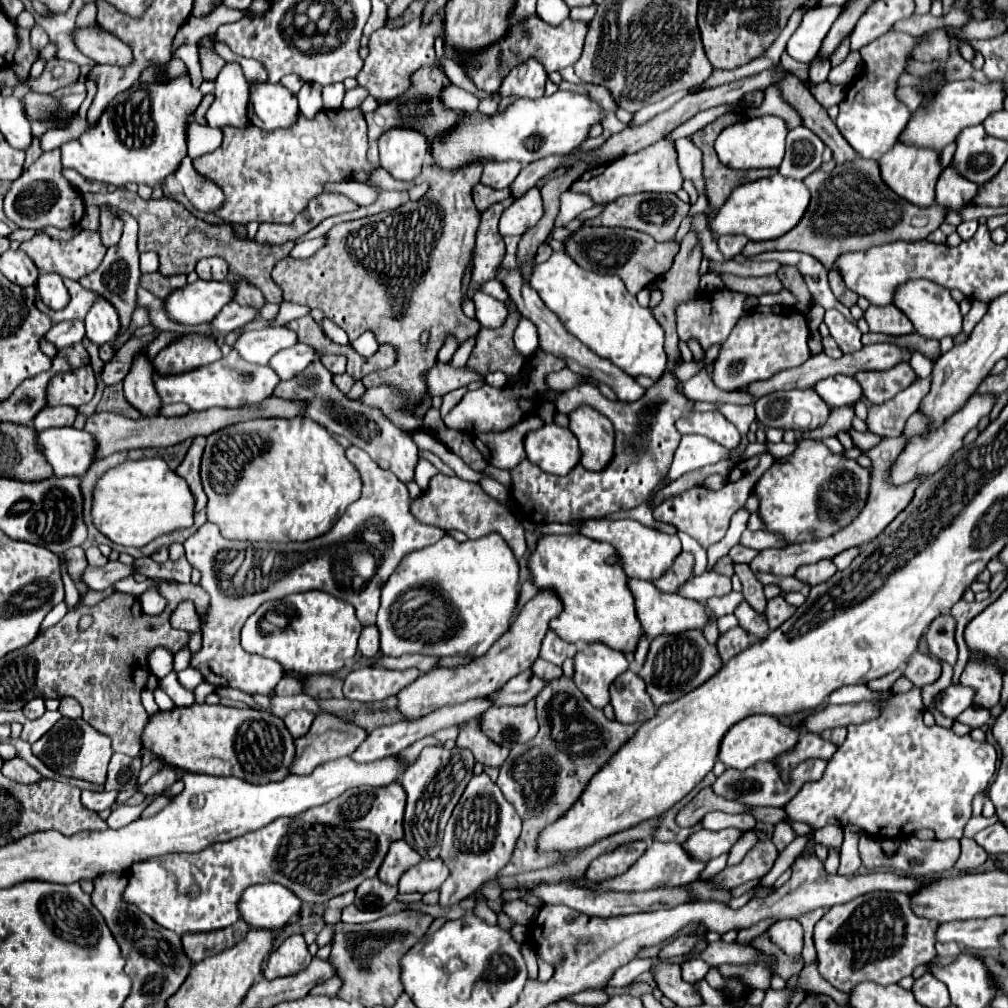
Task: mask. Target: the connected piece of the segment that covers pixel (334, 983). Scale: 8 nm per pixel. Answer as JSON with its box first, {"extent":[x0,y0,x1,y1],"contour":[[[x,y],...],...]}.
{"extent":[310,977,342,995],"contour":[[[332,977],[332,979],[320,983],[318,987],[314,987],[310,993],[312,995],[336,995],[340,991],[340,987],[342,987],[342,979],[340,977]]]}

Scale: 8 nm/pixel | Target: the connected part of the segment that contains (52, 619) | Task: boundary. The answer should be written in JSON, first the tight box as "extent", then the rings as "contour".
{"extent":[40,601,68,633],"contour":[[[62,601],[62,603],[58,603],[48,615],[46,615],[46,619],[44,619],[44,625],[42,625],[42,629],[40,629],[40,633],[42,631],[46,631],[48,627],[52,627],[52,625],[56,625],[62,617],[64,617],[64,613],[68,613],[68,605]]]}

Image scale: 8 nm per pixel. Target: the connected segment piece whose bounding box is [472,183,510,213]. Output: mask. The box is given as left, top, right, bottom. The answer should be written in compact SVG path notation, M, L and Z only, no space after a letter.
M478 183L478 185L474 185L472 195L474 195L474 203L476 203L478 211L482 213L490 205L504 201L510 195L510 189L492 189L492 187L484 187L482 183Z

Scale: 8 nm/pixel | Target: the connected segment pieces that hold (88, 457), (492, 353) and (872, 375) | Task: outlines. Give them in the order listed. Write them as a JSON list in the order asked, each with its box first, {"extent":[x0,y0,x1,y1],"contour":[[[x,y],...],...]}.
[{"extent":[36,427,96,477],"contour":[[[58,427],[58,429],[44,429],[36,433],[36,445],[42,451],[44,459],[52,465],[56,477],[82,477],[88,467],[92,465],[92,451],[96,449],[94,439],[86,431],[78,431],[74,427]]]},{"extent":[468,309,524,377],"contour":[[[514,309],[508,313],[508,319],[498,329],[482,327],[476,339],[476,347],[468,359],[468,367],[480,371],[482,375],[492,371],[504,371],[508,377],[518,375],[524,365],[524,355],[516,351],[512,335],[522,315]]]},{"extent":[854,363,916,403],"contour":[[[900,363],[900,367],[892,367],[888,371],[860,371],[854,375],[854,379],[860,383],[866,401],[884,403],[898,391],[912,385],[916,375],[910,363]]]}]

